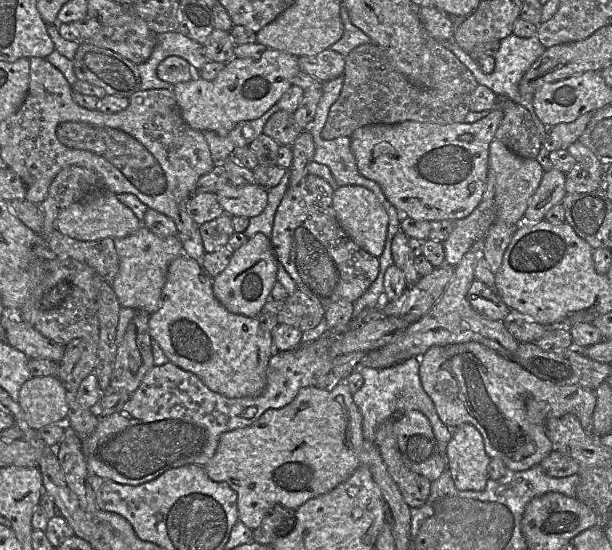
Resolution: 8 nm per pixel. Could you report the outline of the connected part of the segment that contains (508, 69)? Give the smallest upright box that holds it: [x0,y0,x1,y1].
[439,33,546,114]

